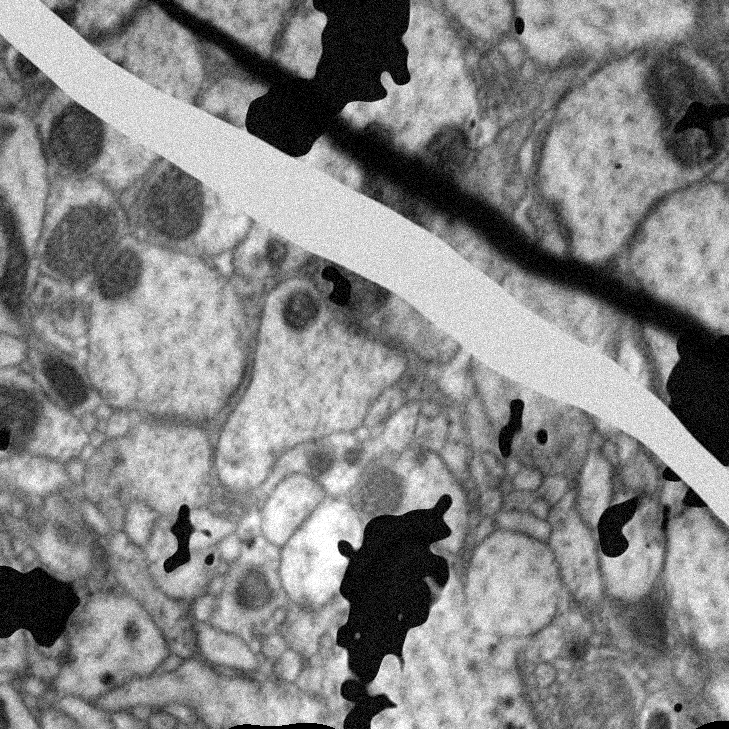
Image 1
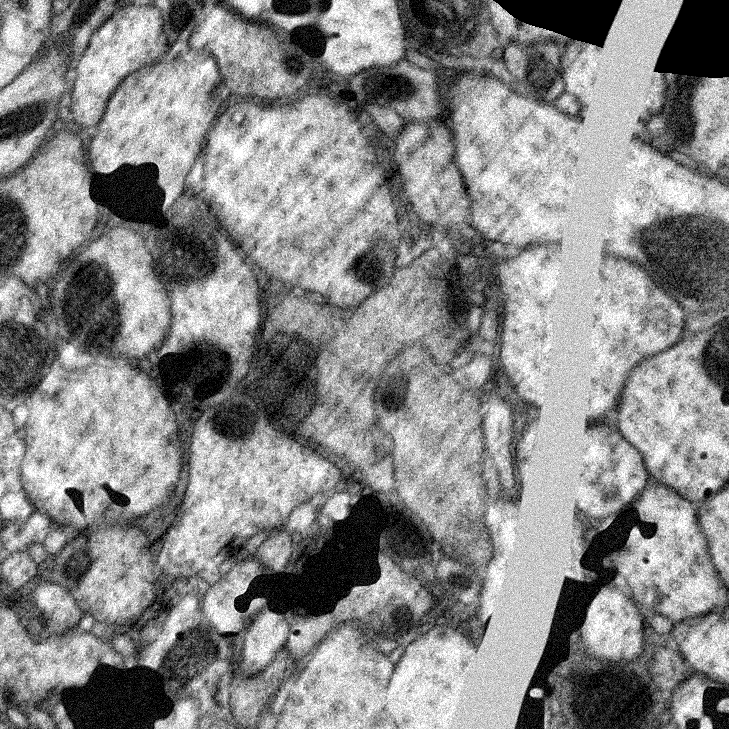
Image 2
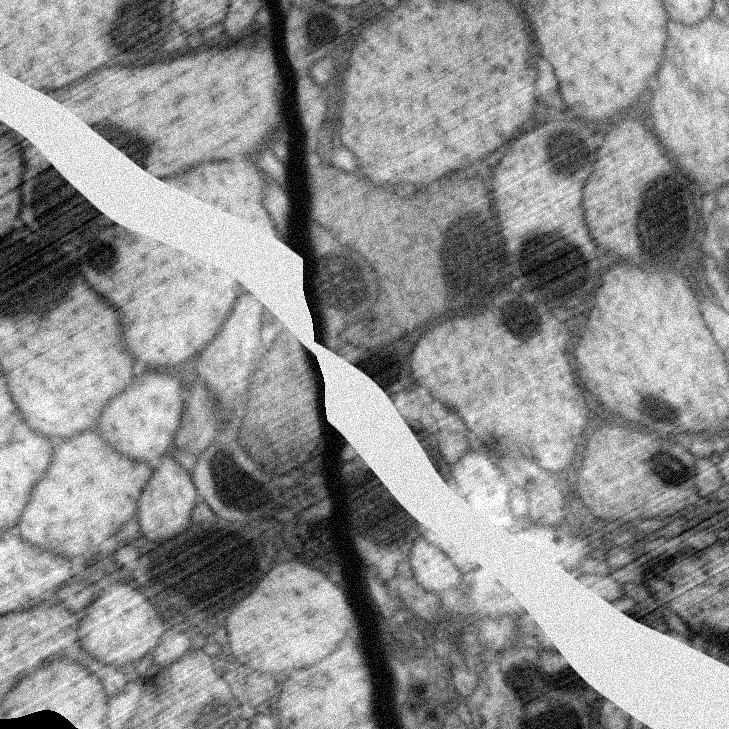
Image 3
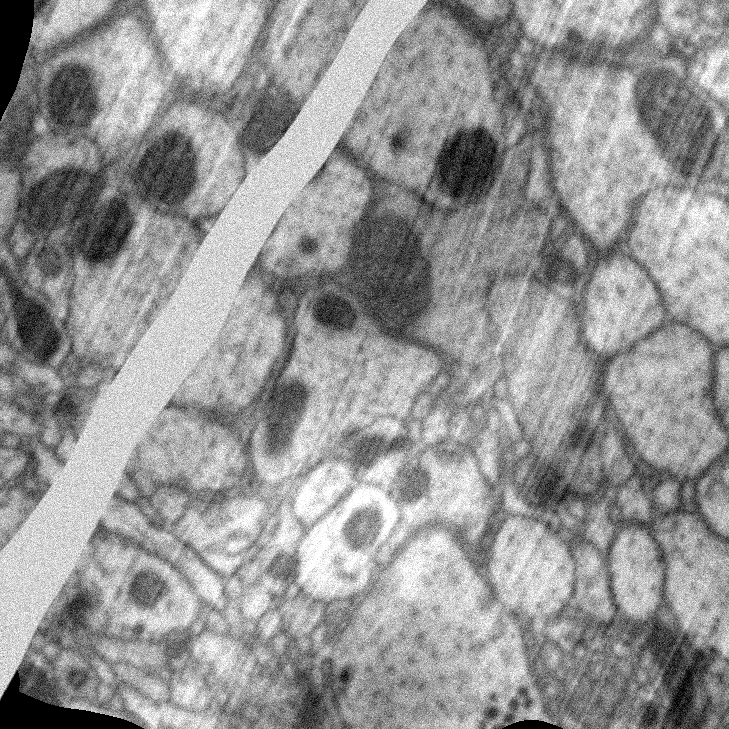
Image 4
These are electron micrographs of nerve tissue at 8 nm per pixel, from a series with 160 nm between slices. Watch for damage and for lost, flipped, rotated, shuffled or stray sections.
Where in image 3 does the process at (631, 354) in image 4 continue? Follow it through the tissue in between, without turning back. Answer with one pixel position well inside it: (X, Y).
(92, 492)

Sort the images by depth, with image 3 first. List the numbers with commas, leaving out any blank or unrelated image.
3, 2, 1, 4

